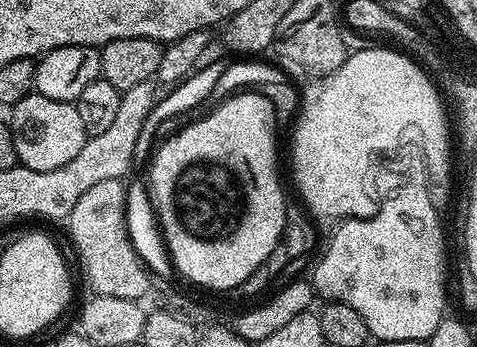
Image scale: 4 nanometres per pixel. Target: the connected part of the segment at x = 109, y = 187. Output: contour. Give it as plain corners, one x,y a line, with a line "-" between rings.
110,179
92,185
82,197
77,197
77,205
73,205
71,214
65,220
65,226
71,230
71,243
75,246
75,255
79,258
79,267
83,270
83,279
96,295
105,297
125,297
142,300
143,294
151,287
152,276
147,264
137,253
127,228
127,187
123,179

